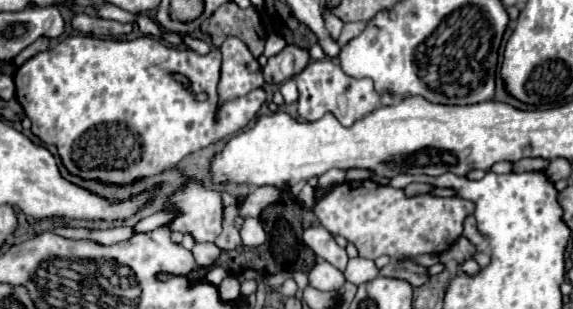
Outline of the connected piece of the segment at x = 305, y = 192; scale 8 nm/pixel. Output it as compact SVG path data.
M306 183L298 196L298 201L303 207L313 209L315 202L314 195L315 189L312 188L308 183Z

